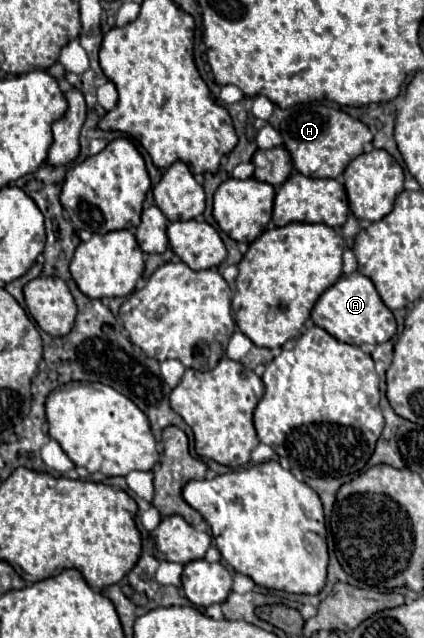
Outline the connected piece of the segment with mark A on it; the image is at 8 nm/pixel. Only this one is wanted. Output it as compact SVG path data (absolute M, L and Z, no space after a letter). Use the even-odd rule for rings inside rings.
M362 273L342 275L330 289L326 289L312 309L312 321L326 329L342 343L362 345L362 343L384 343L396 333L396 319L392 311L382 303L376 287Z

